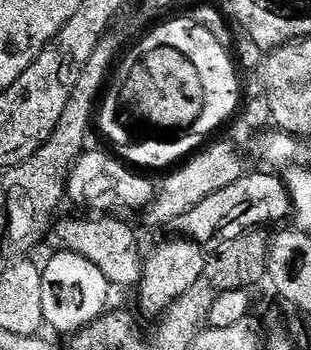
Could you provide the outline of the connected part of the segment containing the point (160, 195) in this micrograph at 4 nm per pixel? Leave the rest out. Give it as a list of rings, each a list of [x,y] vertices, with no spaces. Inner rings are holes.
[[[230,143],[213,144],[207,145],[186,163],[173,169],[166,176],[169,177],[164,182],[161,181],[156,197],[144,214],[148,225],[162,226],[175,223],[177,218],[197,206],[202,200],[206,200],[206,196],[213,195],[214,192],[221,191],[222,188],[228,188],[230,184],[236,183],[245,175],[244,164],[237,150]]]

